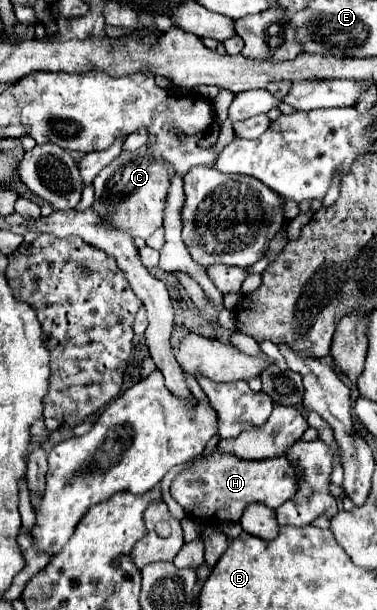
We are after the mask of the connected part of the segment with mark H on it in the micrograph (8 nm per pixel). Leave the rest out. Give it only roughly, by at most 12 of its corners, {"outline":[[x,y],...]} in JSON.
{"outline":[[213,452],[173,480],[189,518],[237,522],[279,508],[299,474],[287,456]]}

